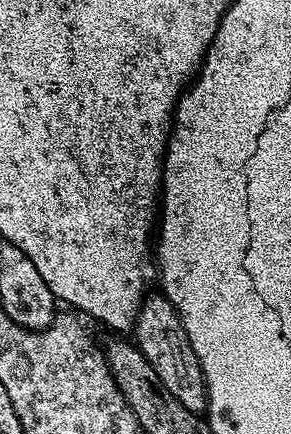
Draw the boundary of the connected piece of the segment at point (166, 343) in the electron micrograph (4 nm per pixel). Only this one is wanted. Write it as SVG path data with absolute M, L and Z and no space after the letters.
M163 295L149 299L141 309L136 327L134 329L134 344L140 349L141 354L153 367L154 373L182 406L186 406L197 414L208 411L208 383L204 381L204 371L190 342L183 324L180 323L176 307Z

